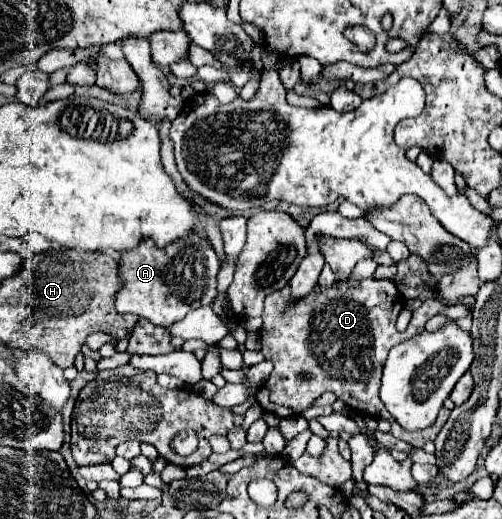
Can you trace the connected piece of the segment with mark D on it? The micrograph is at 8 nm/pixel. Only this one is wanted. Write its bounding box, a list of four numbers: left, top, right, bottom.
[256,278,470,448]

